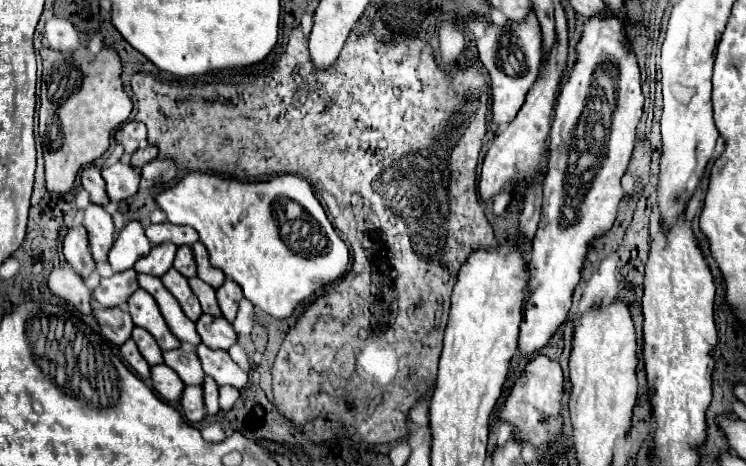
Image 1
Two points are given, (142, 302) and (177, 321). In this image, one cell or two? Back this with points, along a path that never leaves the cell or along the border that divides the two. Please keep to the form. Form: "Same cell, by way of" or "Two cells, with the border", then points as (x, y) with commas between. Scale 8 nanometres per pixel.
Two cells, with the border (139, 288), (152, 295), (157, 306), (160, 308), (162, 317), (164, 317), (165, 322), (168, 324), (168, 329), (182, 345)

